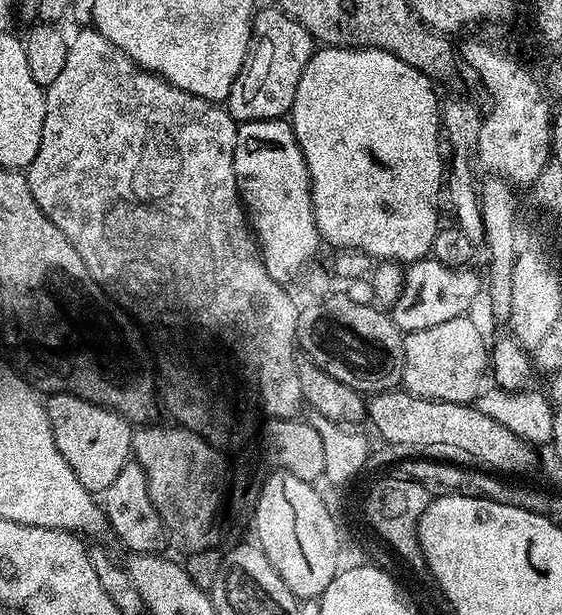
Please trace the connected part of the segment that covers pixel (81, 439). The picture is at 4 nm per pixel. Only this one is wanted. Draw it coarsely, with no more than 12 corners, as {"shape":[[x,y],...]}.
{"shape":[[71,391],[47,398],[54,443],[103,494],[132,457],[133,426]]}

